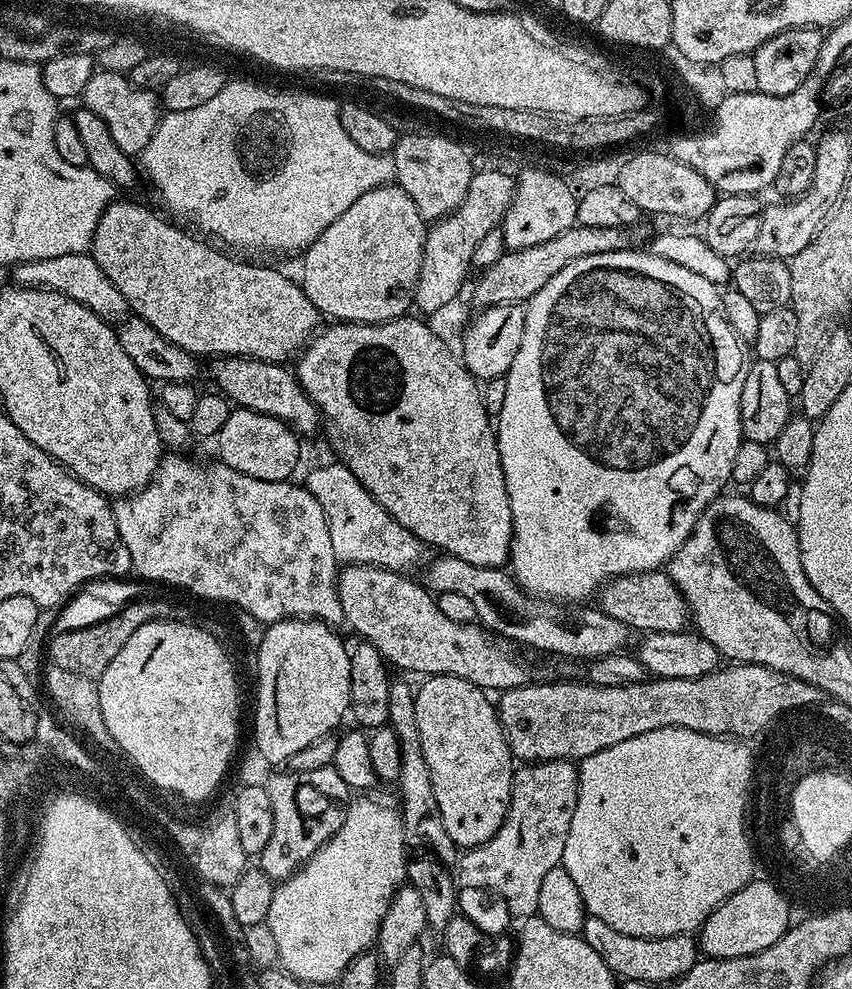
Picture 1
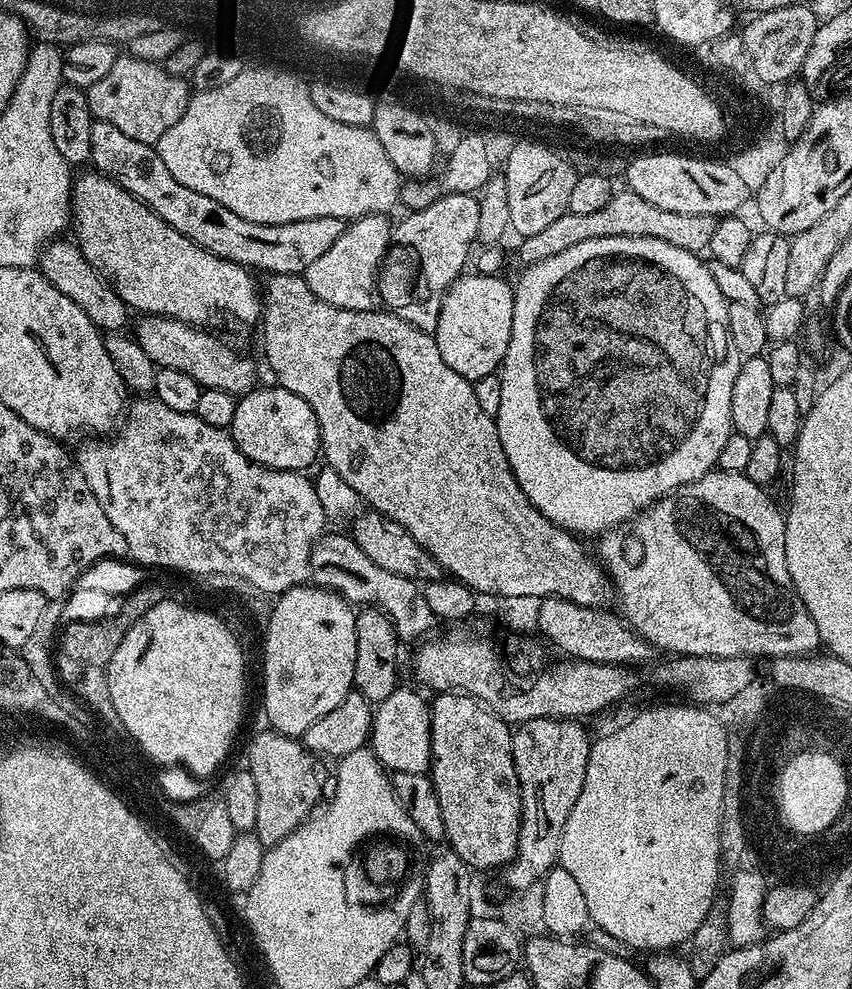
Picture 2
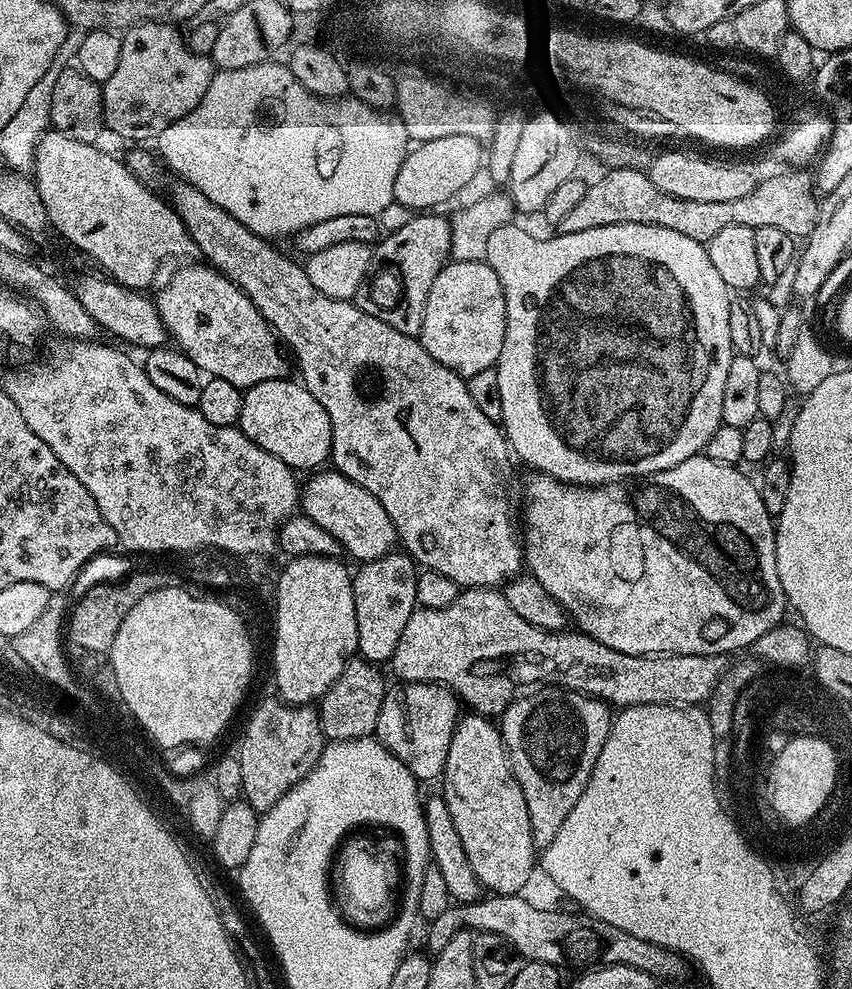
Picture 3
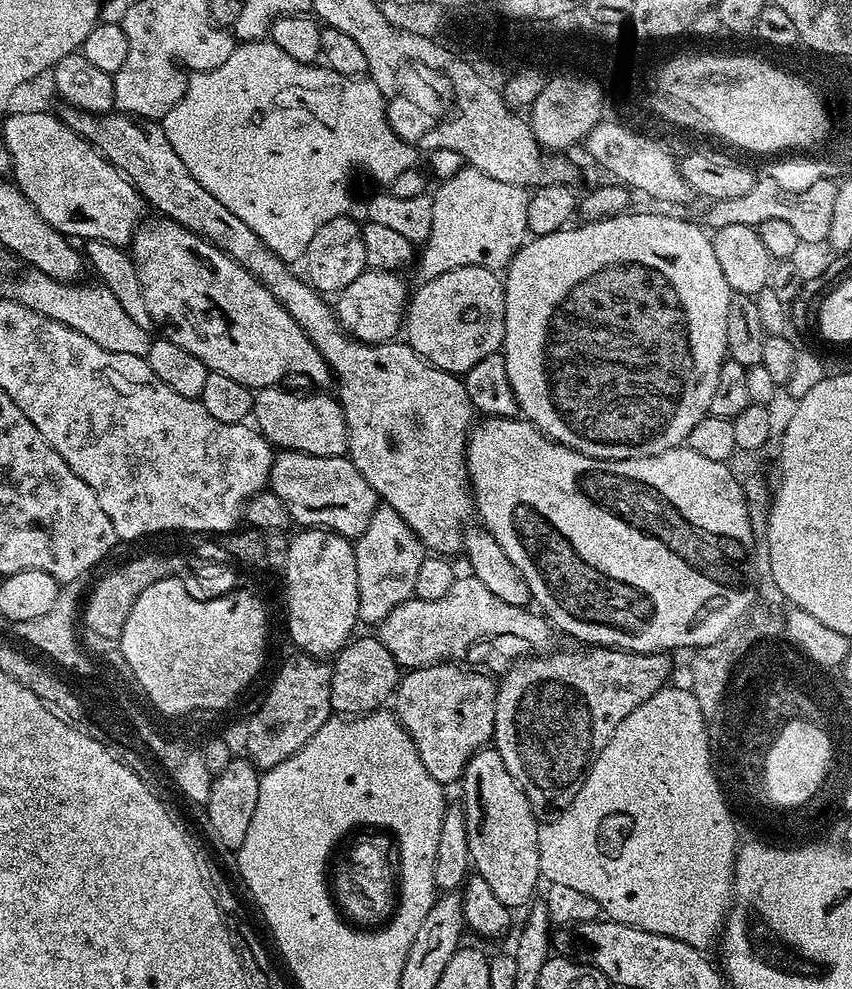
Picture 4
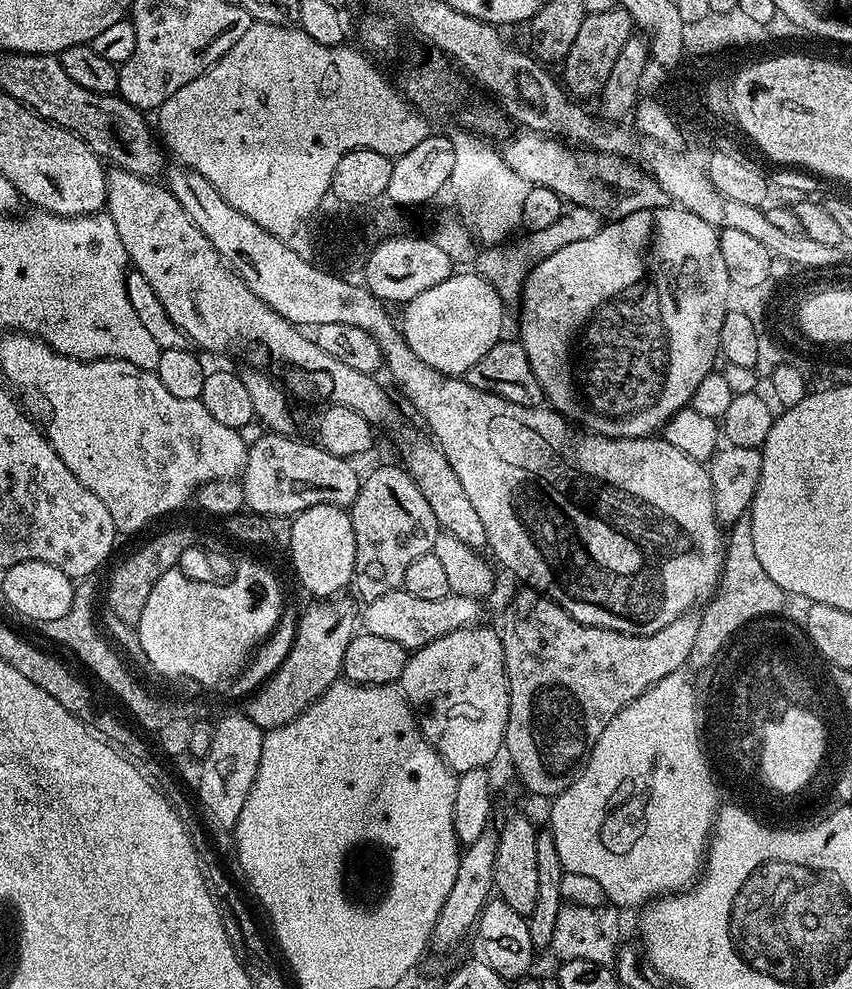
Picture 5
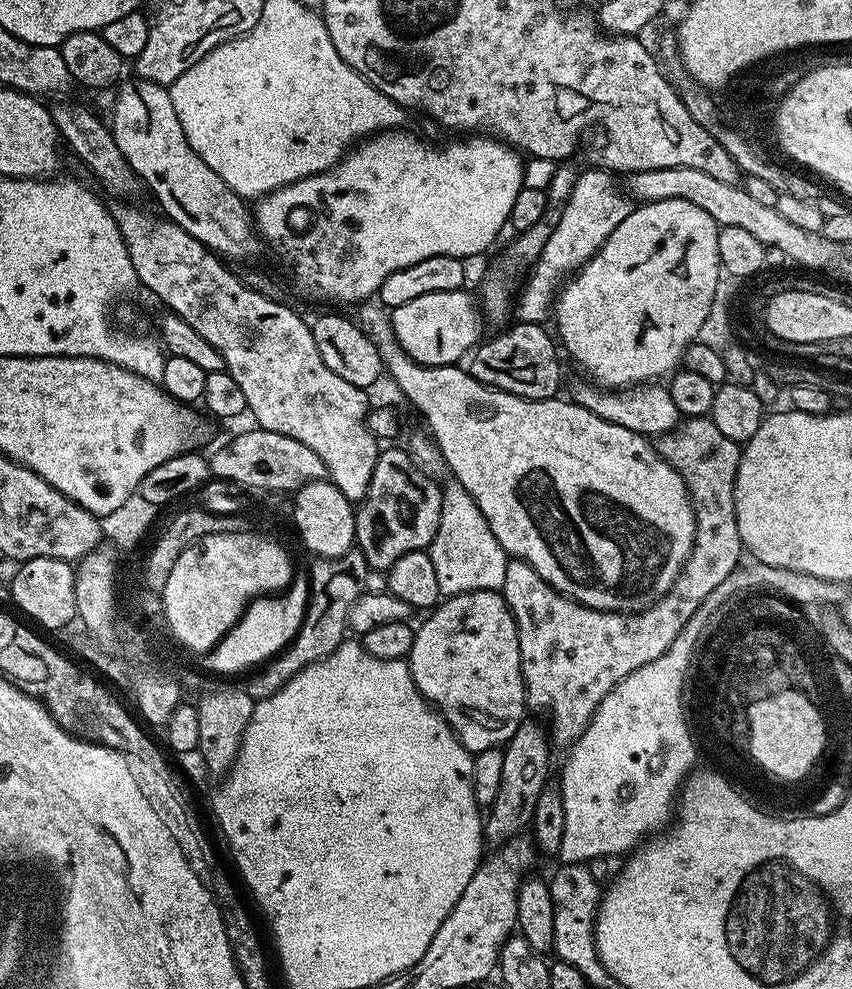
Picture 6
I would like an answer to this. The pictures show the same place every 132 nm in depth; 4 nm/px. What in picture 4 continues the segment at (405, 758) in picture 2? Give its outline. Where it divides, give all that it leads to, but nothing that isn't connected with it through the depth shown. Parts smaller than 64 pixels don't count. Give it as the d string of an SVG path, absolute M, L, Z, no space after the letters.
M456 662L427 664L424 668L413 668L401 675L394 693L394 711L400 725L410 734L418 750L418 758L422 758L422 766L430 770L430 778L445 786L451 786L455 780L457 783L474 753L492 740L496 690L497 685L487 671L473 670Z

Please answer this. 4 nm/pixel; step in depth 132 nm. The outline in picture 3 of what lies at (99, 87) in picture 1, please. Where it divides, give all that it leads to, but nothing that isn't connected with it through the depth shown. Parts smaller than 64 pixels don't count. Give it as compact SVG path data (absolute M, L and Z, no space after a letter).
M141 23L123 33L118 66L102 84L104 126L109 133L132 140L128 142L155 141L166 126L186 118L202 102L214 75L214 63L211 56L193 52L179 30L175 23Z

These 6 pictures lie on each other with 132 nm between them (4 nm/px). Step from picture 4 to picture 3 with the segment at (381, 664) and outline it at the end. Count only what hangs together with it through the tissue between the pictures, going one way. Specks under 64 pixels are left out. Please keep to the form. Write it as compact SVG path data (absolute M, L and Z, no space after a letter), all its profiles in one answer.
M353 658L348 661L342 674L338 674L334 686L330 686L330 690L326 690L326 694L318 702L325 741L361 740L364 736L375 733L386 691L384 676L380 671L370 660Z

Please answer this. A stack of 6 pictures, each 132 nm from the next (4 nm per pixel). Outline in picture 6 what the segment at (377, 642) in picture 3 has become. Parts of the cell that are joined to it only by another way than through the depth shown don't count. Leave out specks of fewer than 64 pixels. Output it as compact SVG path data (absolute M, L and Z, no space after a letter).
M385 447L381 451L380 455L376 457L376 465L374 466L374 474L370 478L370 486L366 490L364 499L359 501L358 507L356 508L356 543L355 547L363 554L368 563L369 569L375 570L376 568L380 571L380 574L387 573L390 566L394 566L394 562L398 562L398 558L402 558L402 554L410 554L411 552L419 552L421 550L427 549L431 545L434 534L438 530L438 518L442 514L442 490L437 484L437 481L431 476L422 474L422 470L418 470L418 466L414 466L414 462L408 457L407 451L403 447L400 448L388 448Z

